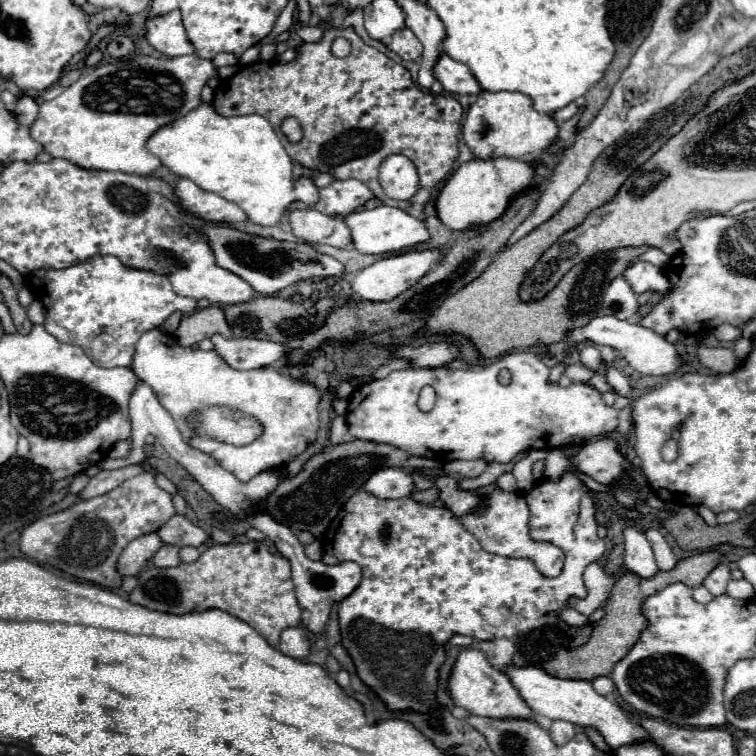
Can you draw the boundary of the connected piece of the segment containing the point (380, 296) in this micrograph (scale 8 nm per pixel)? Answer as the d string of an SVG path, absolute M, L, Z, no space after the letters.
M422 250L422 252L404 252L400 256L388 256L378 260L376 264L360 270L352 280L350 280L350 288L352 294L360 300L368 300L368 302L390 302L392 298L396 298L398 294L402 294L404 290L408 290L410 286L414 286L432 266L434 262L440 260L440 252L438 250Z

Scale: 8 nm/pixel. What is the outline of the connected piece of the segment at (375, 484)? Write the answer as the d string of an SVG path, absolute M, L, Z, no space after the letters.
M400 468L376 470L368 482L364 482L364 492L376 498L404 498L414 492L412 478Z

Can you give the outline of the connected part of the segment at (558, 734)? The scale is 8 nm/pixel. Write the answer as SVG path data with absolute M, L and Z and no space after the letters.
M554 720L550 726L550 736L556 744L562 746L576 736L576 726L572 722L566 722L566 720Z

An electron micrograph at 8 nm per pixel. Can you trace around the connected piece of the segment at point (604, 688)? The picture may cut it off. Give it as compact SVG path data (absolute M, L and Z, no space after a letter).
M608 676L594 678L594 680L592 680L592 686L594 686L594 690L596 690L598 694L602 694L602 696L606 696L606 694L610 694L610 692L614 690L614 682L612 682Z

